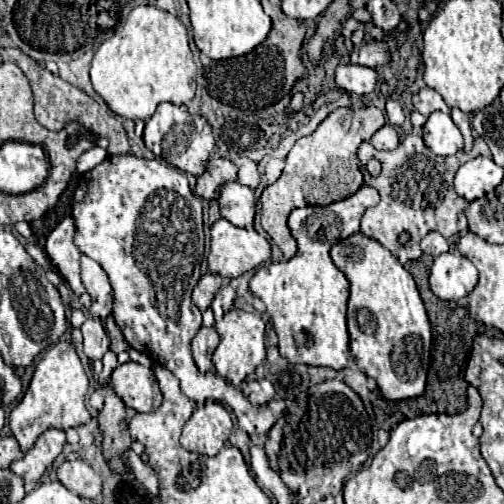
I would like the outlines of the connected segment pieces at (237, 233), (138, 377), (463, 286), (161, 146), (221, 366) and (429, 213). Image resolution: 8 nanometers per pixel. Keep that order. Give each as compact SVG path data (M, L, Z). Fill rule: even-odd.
M217 219L211 225L211 249L209 249L209 257L207 257L211 273L233 279L233 277L243 275L245 271L259 267L269 257L271 257L271 245L255 229L239 229L235 225L231 225L227 219Z
M133 361L119 365L113 371L111 387L123 399L125 407L135 409L137 413L153 413L163 401L153 371Z
M443 253L435 257L429 273L431 291L443 301L467 297L477 285L475 265L459 253Z
M161 103L153 117L145 123L143 141L149 151L153 151L157 157L165 159L173 167L191 173L201 175L207 167L207 161L215 149L215 139L211 133L211 125L201 115L191 115L187 109L181 109L173 103Z
M231 309L225 313L225 317L219 323L215 323L215 329L221 339L221 343L217 345L217 349L213 353L215 371L223 379L227 379L231 385L239 387L243 383L243 379L249 373L253 373L263 363L263 359L266 359L266 345L263 343L266 325L263 323L261 315L255 311L247 313L241 309Z
M407 135L399 143L399 147L393 151L377 151L375 149L373 157L379 159L381 173L377 177L371 177L369 173L363 173L363 175L365 175L365 185L371 185L379 191L381 201L379 201L379 205L369 207L363 213L361 233L379 241L405 265L407 261L421 257L419 239L425 233L439 231L443 237L449 239L451 235L457 235L461 229L467 231L465 209L469 203L455 193L453 177L465 161L479 157L479 155L491 157L491 151L481 137L475 137L473 149L469 153L457 151L451 157L439 157L439 155L431 153L425 147L423 139L415 137L415 135ZM401 231L411 235L411 241L407 245L399 245L399 241L397 241Z

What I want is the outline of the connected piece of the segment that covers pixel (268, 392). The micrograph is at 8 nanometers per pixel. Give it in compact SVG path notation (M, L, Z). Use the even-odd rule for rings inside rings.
M255 379L255 381L243 385L243 395L253 405L265 405L265 403L269 403L273 399L275 389L273 389L271 381L267 381L267 379Z

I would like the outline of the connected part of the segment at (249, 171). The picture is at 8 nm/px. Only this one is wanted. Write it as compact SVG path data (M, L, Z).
M241 157L241 159L235 159L233 161L235 165L237 165L237 169L239 169L239 183L241 185L247 185L247 187L251 187L251 189L255 189L257 185L259 185L259 171L257 171L257 163L255 161L251 161L251 159L247 159L247 157Z

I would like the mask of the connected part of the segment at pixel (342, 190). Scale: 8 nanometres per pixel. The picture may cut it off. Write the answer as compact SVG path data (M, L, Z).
M339 107L329 113L327 119L307 137L301 137L285 159L281 177L265 187L261 195L261 225L273 243L281 249L285 259L291 259L297 251L297 243L287 227L287 217L295 207L329 205L351 197L363 185L363 175L357 169L357 147L369 141L377 129L385 125L385 115L377 107L347 109Z

